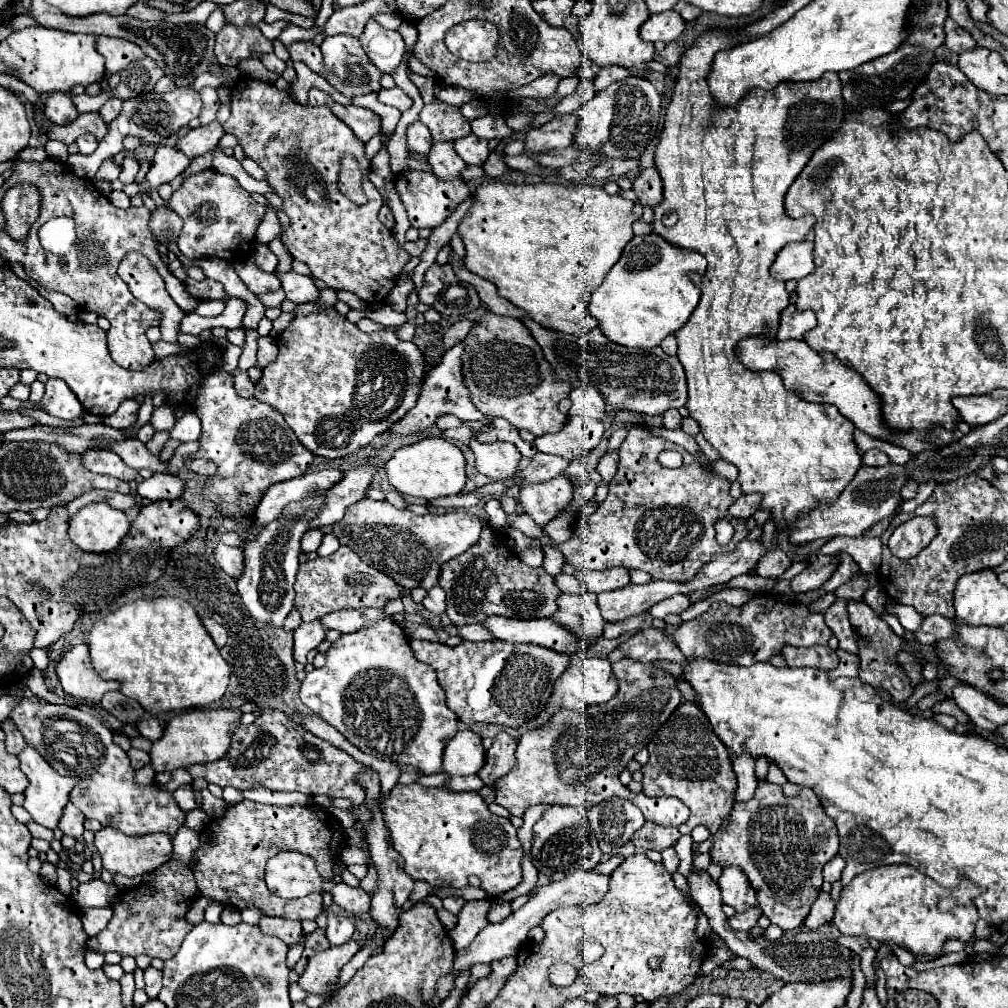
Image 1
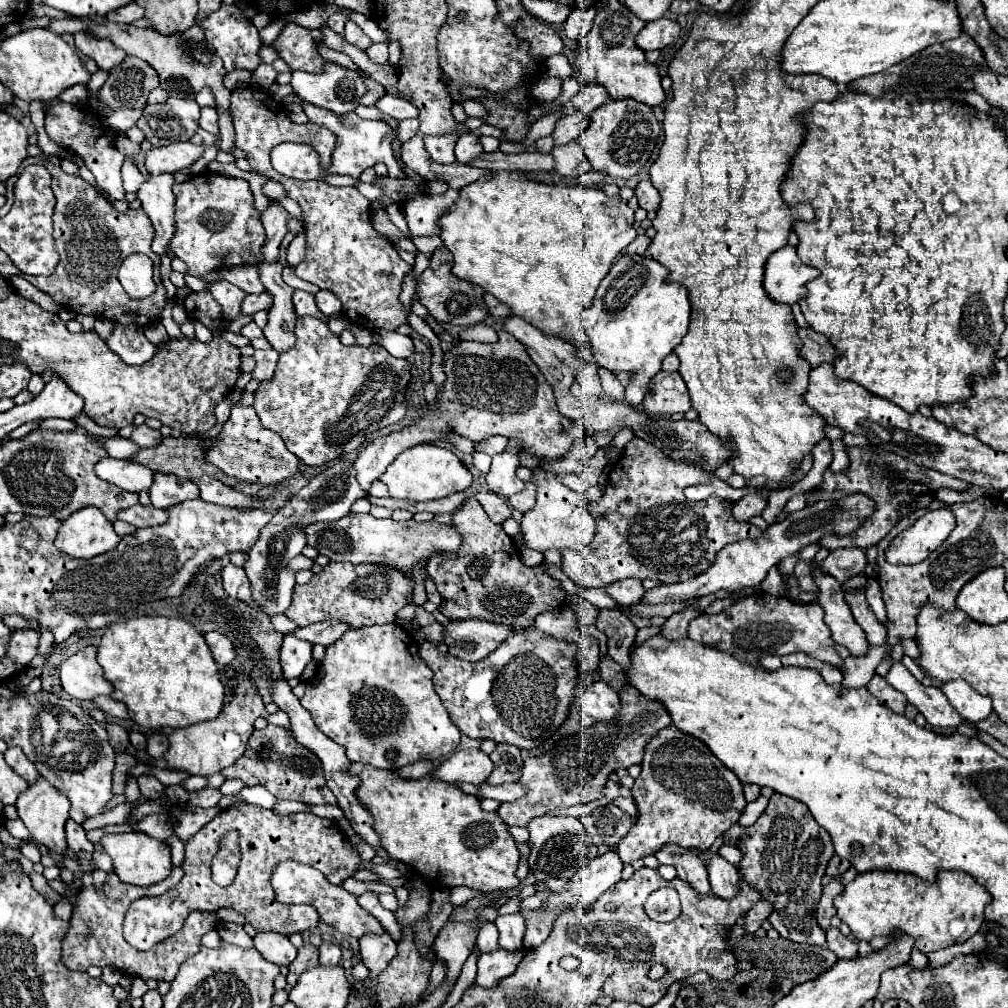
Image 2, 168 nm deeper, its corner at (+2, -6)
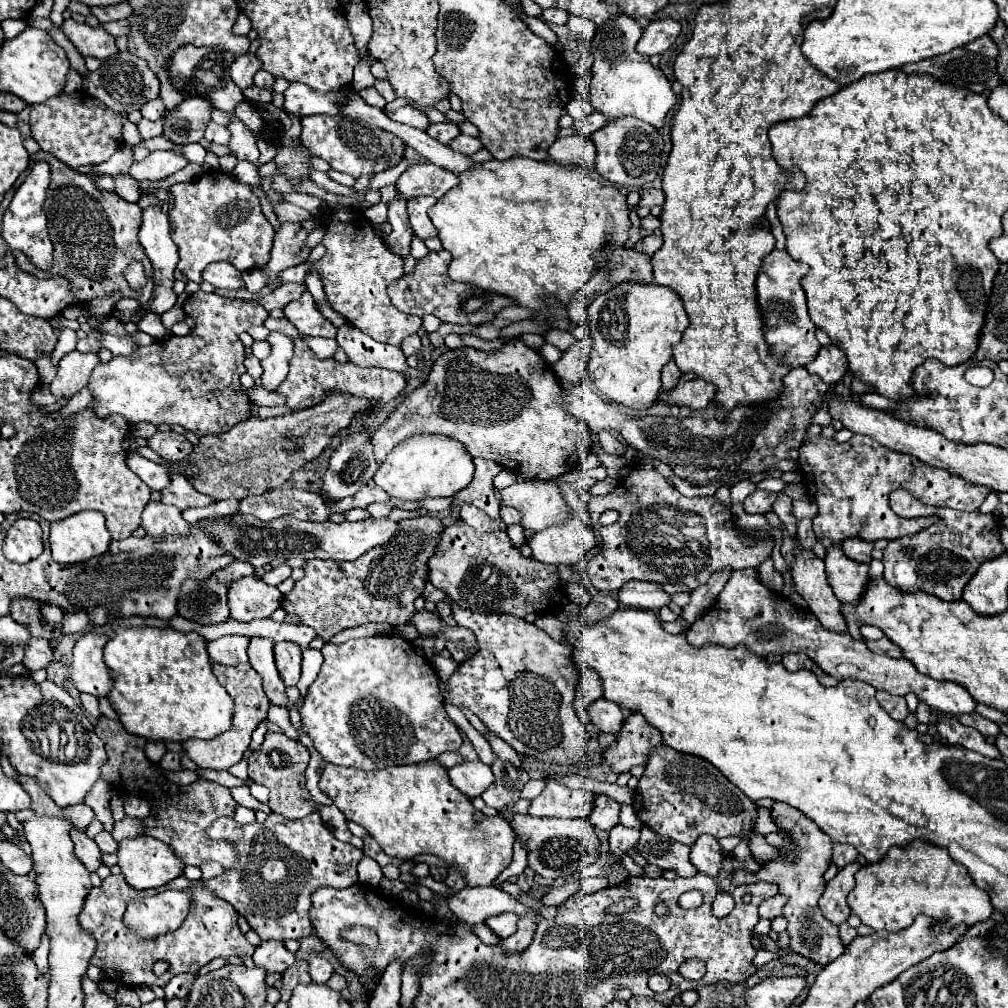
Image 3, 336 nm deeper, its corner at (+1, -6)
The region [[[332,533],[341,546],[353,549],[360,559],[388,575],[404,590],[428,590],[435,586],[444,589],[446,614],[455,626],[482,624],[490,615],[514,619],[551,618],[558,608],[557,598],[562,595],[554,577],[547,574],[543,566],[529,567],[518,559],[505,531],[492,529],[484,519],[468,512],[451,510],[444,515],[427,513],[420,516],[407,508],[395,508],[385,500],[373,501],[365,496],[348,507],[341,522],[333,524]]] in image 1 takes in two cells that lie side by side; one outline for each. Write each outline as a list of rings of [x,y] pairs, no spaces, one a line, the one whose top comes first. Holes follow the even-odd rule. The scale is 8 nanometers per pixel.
[[[365,496],[348,507],[341,522],[333,524],[332,533],[341,546],[353,549],[360,559],[388,575],[404,590],[428,590],[438,586],[441,566],[479,541],[485,523],[479,516],[463,511],[415,515],[407,508],[395,508],[385,500],[373,501]]]
[[[488,523],[484,524],[481,538],[475,545],[441,566],[438,587],[445,591],[446,614],[455,626],[482,624],[483,620],[490,615],[514,619],[551,618],[558,608],[557,598],[562,595],[559,587],[555,585],[554,577],[547,574],[543,566],[529,567],[519,560],[513,546],[509,545],[506,532],[492,529]]]

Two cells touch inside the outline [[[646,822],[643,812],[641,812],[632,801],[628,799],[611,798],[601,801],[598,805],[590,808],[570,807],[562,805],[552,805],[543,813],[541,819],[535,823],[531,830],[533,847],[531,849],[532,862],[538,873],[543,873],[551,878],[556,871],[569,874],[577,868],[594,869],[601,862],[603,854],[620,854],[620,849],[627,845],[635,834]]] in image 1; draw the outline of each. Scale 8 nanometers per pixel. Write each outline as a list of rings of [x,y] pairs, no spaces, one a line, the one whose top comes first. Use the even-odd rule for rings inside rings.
[[[607,799],[585,810],[602,853],[611,856],[620,854],[620,849],[646,822],[643,812],[628,799]]]
[[[552,805],[531,830],[533,847],[532,862],[538,873],[551,878],[556,871],[569,874],[577,868],[594,869],[601,862],[603,854],[591,826],[585,818],[586,810],[580,807]]]

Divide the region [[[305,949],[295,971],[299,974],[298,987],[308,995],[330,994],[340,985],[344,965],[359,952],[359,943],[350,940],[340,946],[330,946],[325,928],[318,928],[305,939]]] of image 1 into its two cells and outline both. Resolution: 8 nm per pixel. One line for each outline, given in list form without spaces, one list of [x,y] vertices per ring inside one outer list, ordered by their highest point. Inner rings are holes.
[[[318,928],[316,931],[313,931],[311,935],[308,935],[305,939],[304,944],[305,949],[303,949],[303,955],[301,955],[297,964],[294,965],[294,969],[299,976],[304,973],[305,966],[313,955],[323,952],[330,947],[329,941],[325,935],[325,928]]]
[[[350,940],[313,955],[297,981],[298,987],[308,995],[330,994],[340,985],[341,969],[359,950],[359,943]]]

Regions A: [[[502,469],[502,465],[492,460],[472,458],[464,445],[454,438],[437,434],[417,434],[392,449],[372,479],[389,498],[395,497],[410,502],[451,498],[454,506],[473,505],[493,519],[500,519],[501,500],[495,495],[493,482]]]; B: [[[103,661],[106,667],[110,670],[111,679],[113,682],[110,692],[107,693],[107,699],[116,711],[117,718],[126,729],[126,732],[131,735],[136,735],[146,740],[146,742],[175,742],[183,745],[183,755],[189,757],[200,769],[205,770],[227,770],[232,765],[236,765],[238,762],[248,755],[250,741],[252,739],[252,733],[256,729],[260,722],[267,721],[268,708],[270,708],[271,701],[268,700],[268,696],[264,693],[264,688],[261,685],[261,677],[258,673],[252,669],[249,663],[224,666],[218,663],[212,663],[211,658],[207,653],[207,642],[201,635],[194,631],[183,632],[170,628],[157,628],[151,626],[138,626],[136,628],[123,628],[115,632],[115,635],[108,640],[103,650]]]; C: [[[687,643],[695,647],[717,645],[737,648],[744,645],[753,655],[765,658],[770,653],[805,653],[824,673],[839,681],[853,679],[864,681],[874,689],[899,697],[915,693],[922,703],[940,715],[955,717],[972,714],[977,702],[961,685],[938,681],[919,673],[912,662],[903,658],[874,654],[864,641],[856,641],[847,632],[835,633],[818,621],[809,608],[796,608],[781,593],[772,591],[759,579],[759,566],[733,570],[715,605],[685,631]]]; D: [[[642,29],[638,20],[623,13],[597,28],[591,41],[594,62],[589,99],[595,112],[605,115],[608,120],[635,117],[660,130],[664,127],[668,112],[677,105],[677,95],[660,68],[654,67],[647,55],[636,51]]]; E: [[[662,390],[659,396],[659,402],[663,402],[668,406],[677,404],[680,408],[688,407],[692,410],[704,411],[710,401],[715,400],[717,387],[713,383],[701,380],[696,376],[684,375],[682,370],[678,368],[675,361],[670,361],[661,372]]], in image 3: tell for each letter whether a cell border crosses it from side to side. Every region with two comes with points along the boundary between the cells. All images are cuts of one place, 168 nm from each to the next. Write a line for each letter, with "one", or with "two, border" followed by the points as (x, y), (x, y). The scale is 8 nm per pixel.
A: two, border (473, 458), (473, 477), (451, 498)
B: two, border (212, 663), (213, 674), (234, 703), (231, 726), (215, 737), (188, 738), (180, 743)
C: one
D: one
E: two, border (684, 375), (672, 390), (662, 389)

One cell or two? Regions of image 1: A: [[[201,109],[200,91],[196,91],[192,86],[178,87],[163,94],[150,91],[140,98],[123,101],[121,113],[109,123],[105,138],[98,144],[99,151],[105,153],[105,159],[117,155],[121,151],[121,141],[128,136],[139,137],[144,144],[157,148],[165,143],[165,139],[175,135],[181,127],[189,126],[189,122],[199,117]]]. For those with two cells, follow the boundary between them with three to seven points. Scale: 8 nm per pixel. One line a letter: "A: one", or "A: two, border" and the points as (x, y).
A: one

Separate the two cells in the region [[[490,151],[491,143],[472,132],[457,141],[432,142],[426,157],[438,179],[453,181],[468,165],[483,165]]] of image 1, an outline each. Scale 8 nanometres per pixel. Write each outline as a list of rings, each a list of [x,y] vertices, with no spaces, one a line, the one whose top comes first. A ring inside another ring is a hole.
[[[472,132],[462,139],[454,141],[454,149],[467,166],[479,166],[487,161],[491,151],[491,143]]]
[[[454,141],[432,142],[426,157],[433,168],[432,173],[443,181],[460,180],[461,172],[467,168],[455,152]]]

